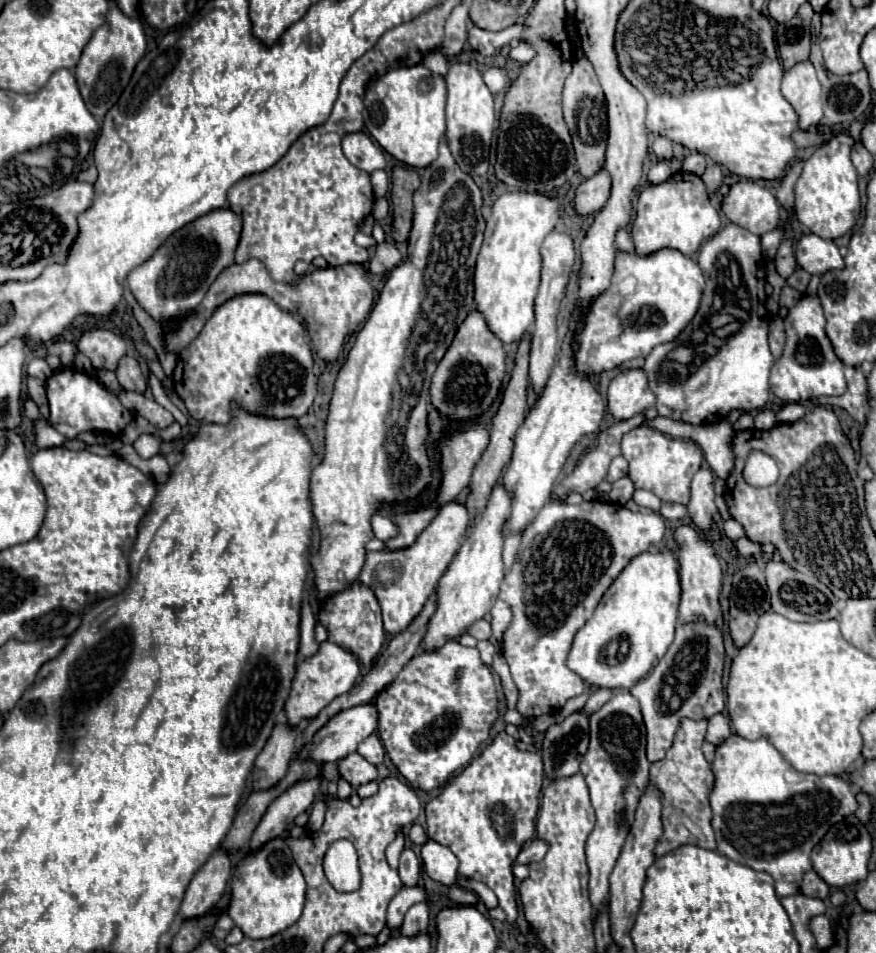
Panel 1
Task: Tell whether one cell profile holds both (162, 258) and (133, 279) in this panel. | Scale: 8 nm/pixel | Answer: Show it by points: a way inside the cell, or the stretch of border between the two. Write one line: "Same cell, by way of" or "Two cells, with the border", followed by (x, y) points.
Same cell, by way of (148, 271)

